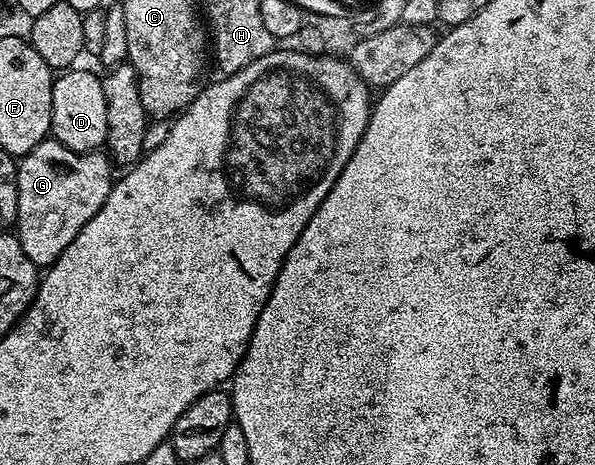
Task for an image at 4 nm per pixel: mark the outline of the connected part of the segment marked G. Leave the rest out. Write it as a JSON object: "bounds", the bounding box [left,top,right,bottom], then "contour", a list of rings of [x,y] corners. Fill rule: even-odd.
{"bounds":[16,140,112,268],"contour":[[[47,140],[36,144],[27,154],[21,155],[17,163],[18,171],[18,216],[16,221],[16,236],[20,240],[20,248],[24,248],[24,256],[32,260],[32,264],[39,268],[49,268],[50,265],[76,240],[80,228],[100,212],[104,200],[108,200],[108,192],[112,185],[110,178],[112,162],[105,153],[91,152],[77,154],[64,144]]]}

